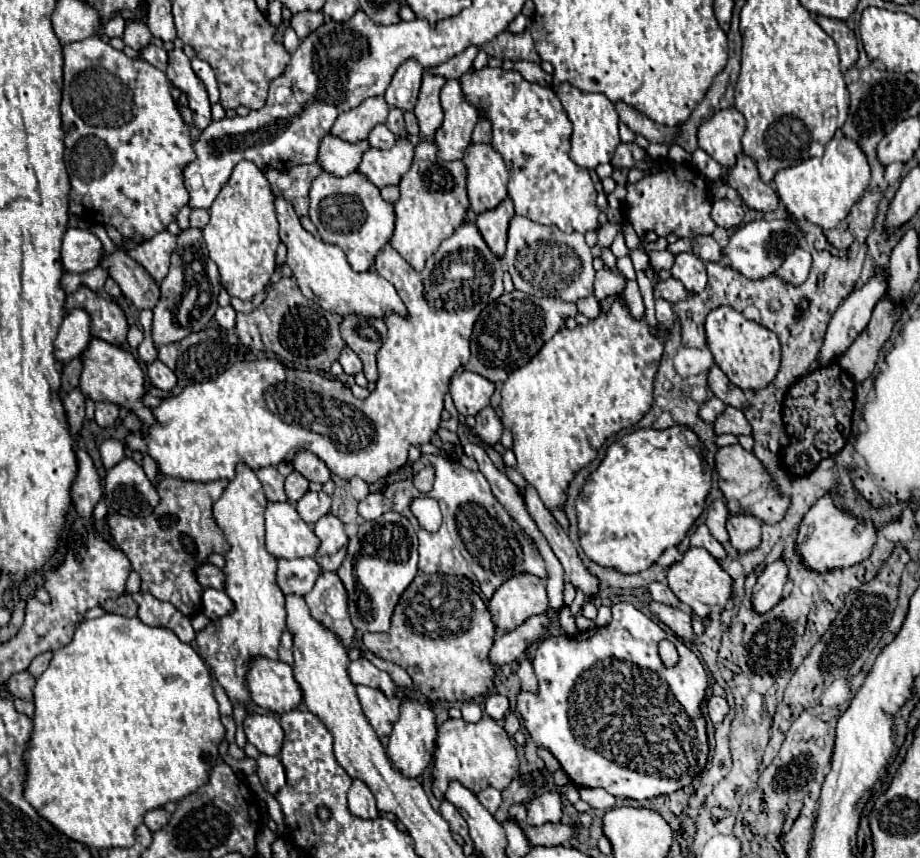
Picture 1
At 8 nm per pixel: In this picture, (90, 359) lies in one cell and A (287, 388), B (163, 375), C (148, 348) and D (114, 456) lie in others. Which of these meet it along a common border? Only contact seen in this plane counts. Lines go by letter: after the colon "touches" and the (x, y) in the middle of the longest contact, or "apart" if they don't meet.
A: touches (152, 424)
B: touches (146, 376)
C: touches (140, 361)
D: apart

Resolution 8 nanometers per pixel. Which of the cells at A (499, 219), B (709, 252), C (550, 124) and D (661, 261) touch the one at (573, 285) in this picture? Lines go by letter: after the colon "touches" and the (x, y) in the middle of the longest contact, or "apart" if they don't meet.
A: touches (507, 236)
B: apart
C: touches (549, 225)
D: apart

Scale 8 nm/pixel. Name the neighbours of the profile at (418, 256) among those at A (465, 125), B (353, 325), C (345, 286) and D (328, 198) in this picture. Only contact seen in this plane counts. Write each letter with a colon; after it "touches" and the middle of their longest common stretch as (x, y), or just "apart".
A: touches (441, 157)
B: apart
C: apart
D: touches (394, 222)

